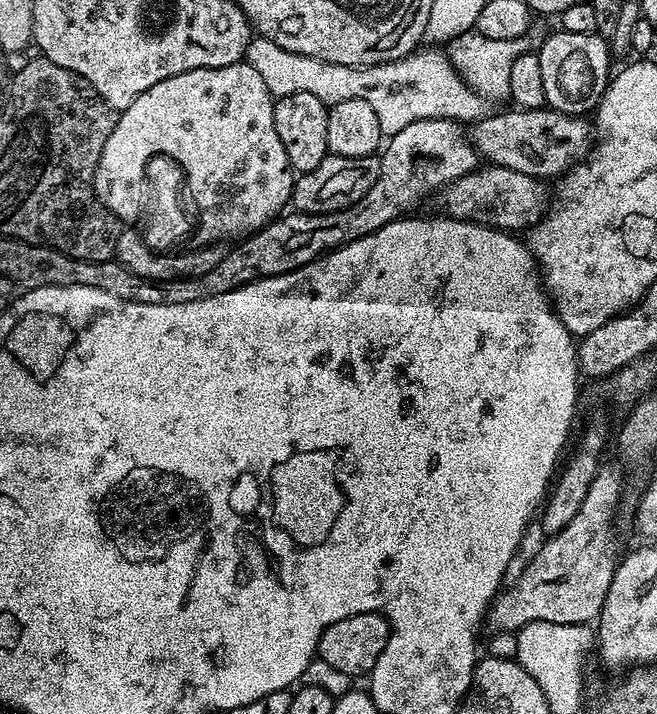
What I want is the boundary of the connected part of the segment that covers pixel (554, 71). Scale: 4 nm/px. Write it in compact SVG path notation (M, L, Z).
M556 30L556 33L538 48L538 55L542 62L542 86L546 86L547 107L572 116L584 116L599 105L610 79L610 44L605 37L596 32L574 34Z

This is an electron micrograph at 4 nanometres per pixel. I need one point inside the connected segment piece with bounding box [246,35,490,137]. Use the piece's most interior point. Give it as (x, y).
(423, 85)

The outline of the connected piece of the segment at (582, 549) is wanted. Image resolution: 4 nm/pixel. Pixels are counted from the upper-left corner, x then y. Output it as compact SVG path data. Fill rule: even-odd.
M605 463L598 470L590 490L582 501L582 510L574 514L573 520L558 534L547 537L544 545L532 556L532 561L520 572L520 577L509 583L500 595L488 607L486 624L492 632L519 632L528 623L545 620L562 624L589 624L599 617L610 590L610 582L616 573L618 555L616 556L615 508L620 504L620 495L624 492L624 476L614 465Z

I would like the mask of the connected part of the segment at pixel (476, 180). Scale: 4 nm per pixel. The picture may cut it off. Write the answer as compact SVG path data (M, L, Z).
M485 163L470 174L462 174L453 184L439 193L438 199L445 213L457 220L474 220L477 224L491 224L505 230L529 229L545 216L550 207L550 188L539 176L510 170L506 166Z

